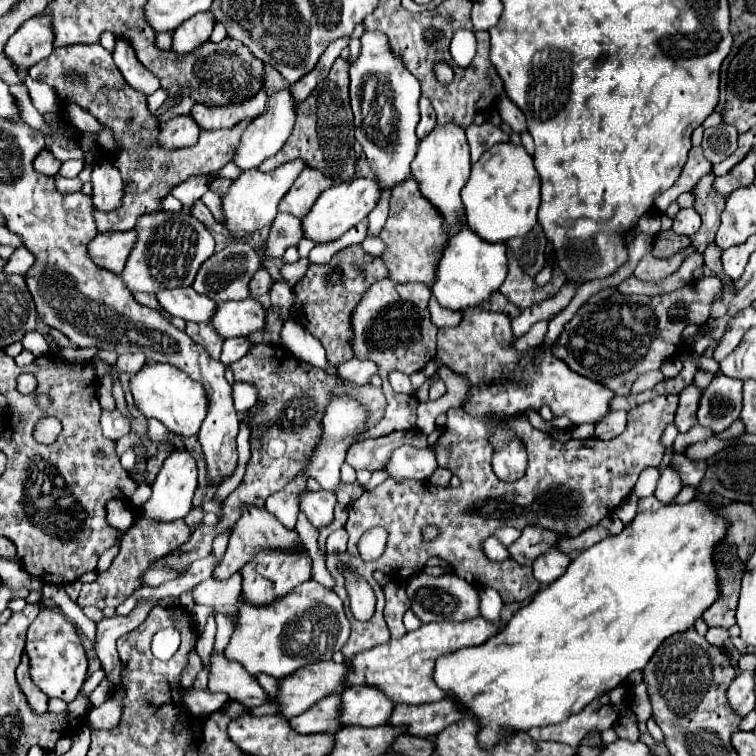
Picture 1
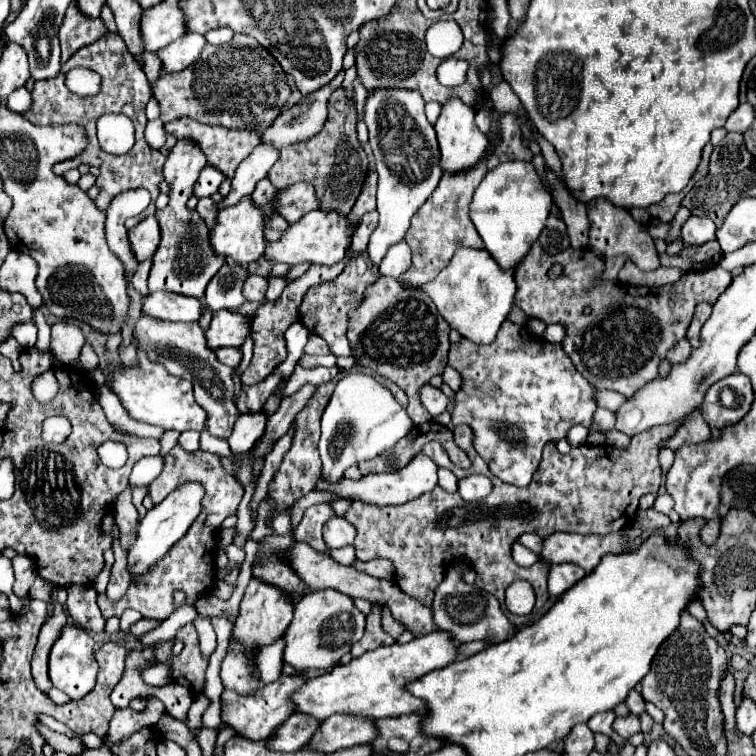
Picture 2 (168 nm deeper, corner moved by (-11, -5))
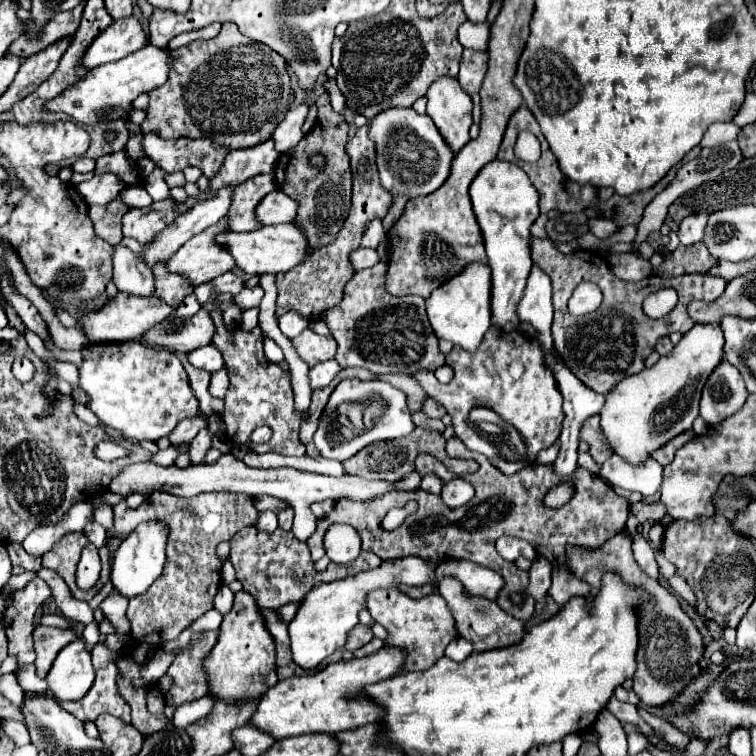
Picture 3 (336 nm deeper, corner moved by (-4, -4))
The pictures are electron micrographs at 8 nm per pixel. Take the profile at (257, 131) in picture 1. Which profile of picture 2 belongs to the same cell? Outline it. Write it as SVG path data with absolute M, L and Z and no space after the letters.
M256 145L252 155L248 155L248 159L244 159L244 163L240 163L240 167L236 169L236 175L232 179L232 191L216 203L216 209L220 211L224 207L236 205L242 197L252 195L256 183L264 179L264 175L268 175L270 167L276 163L278 157L278 151L272 151L272 147Z

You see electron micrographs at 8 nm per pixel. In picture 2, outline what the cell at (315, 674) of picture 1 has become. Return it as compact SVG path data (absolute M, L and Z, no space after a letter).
M282 675L278 681L268 683L262 689L256 689L250 695L238 695L234 691L224 689L221 695L220 717L222 717L222 723L226 727L232 727L238 737L260 741L260 739L268 737L280 723L284 723L284 719L288 719L292 715L292 699L290 699L292 691L296 691L304 683L306 683L304 677L284 677Z

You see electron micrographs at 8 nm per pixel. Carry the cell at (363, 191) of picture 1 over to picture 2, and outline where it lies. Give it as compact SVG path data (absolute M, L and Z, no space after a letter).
M320 209L310 211L308 215L304 215L304 219L290 225L278 241L266 241L262 257L272 263L288 263L288 265L296 265L296 263L334 265L342 261L356 227L350 227L344 215L326 215L326 213L328 211L320 211Z

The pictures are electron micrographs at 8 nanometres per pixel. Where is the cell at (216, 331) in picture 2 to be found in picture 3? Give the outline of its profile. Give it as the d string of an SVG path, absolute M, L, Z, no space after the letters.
M201 308L193 318L181 322L177 318L169 318L157 326L153 326L143 338L151 346L169 346L173 350L181 350L189 354L199 346L207 346L213 340L215 326L209 318L209 312Z

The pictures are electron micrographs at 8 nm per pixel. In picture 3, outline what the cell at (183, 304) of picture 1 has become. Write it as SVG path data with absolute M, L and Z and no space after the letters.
M117 294L115 300L109 300L99 312L91 312L83 318L83 332L89 338L89 342L129 342L141 338L145 330L151 330L157 322L163 322L173 314L173 306L165 306L161 298L149 296L129 296L129 294Z

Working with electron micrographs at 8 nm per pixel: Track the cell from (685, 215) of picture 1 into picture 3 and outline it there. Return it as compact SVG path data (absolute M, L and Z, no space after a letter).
M701 212L701 214L691 214L689 218L681 220L679 224L679 240L683 246L691 246L691 244L697 244L703 240L705 236L705 222L707 222L707 216Z

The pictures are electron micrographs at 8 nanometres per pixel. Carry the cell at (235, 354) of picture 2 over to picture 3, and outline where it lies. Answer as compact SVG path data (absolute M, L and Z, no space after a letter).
M209 344L209 346L201 346L193 352L189 352L189 362L195 368L203 368L207 372L215 372L219 368L223 368L223 358L221 358L221 350L217 350L217 346Z

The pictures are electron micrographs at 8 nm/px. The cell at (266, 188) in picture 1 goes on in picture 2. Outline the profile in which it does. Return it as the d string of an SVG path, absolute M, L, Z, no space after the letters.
M244 197L236 207L226 207L218 213L216 225L210 227L210 245L214 249L214 255L222 259L232 259L234 263L250 263L260 259L264 253L264 215L262 211L250 201L250 197Z

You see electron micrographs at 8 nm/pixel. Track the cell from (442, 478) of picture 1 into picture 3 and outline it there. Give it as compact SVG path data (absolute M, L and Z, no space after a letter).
M425 474L423 476L423 482L421 482L421 488L425 492L431 492L431 494L441 494L443 490L443 480L437 476L437 474Z

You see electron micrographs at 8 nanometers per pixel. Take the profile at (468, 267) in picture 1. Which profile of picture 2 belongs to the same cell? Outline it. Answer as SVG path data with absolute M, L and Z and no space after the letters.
M462 247L452 257L452 263L444 271L440 271L434 281L420 289L424 289L432 297L438 313L448 321L452 329L456 329L464 339L470 339L476 345L486 345L494 341L502 321L512 309L516 283L514 271L500 271L496 261L490 259L484 249L472 251L468 247Z

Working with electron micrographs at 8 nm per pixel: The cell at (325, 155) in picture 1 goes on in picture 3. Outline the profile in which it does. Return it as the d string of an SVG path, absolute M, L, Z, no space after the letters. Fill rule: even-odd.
M323 92L315 104L319 108L317 116L319 130L307 132L307 136L303 136L303 140L287 156L281 156L275 170L275 182L279 190L283 190L287 196L299 202L299 214L295 222L305 230L311 248L321 248L335 240L337 232L341 230L347 218L351 206L351 168L345 150L349 132L345 118L331 108L327 92ZM313 154L321 154L327 160L325 168L315 168L309 164L309 158Z

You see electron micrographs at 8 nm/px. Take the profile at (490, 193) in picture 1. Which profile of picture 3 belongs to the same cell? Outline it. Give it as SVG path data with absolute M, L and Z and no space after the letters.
M493 160L471 182L469 196L477 224L483 234L487 260L493 272L491 324L503 328L505 332L511 332L519 326L515 310L533 266L529 256L529 242L531 242L531 226L539 216L539 194L535 186L529 182L529 176L519 166L513 166L513 162Z

